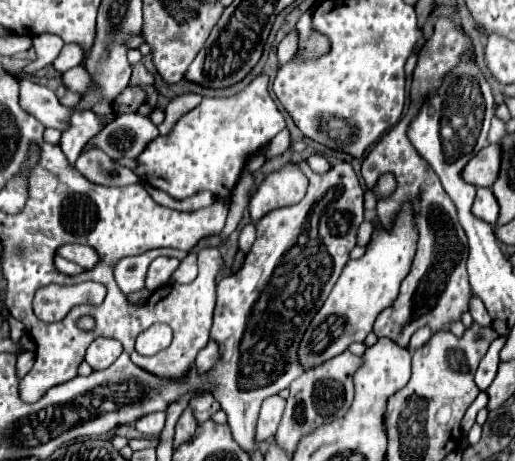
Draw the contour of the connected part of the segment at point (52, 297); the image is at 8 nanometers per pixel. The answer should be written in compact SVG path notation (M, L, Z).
M80 283L72 287L46 285L34 295L34 313L38 319L54 323L66 317L66 313L80 303L100 305L104 301L106 287L100 283Z

